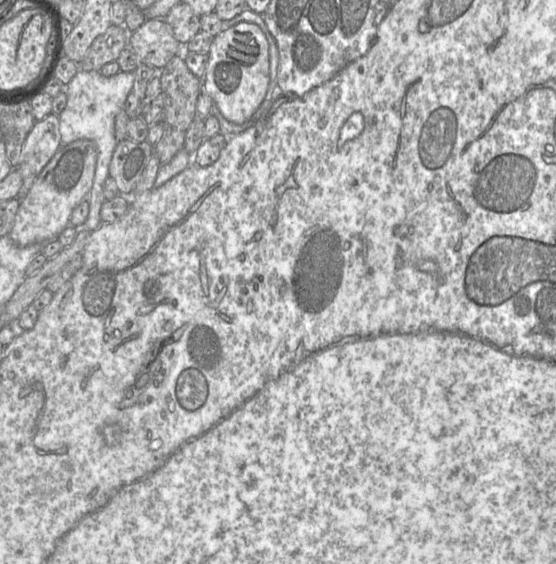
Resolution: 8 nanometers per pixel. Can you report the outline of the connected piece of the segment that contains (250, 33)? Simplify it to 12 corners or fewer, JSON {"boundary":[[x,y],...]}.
{"boundary":[[256,24],[214,37],[202,88],[229,122],[247,122],[269,86]]}

